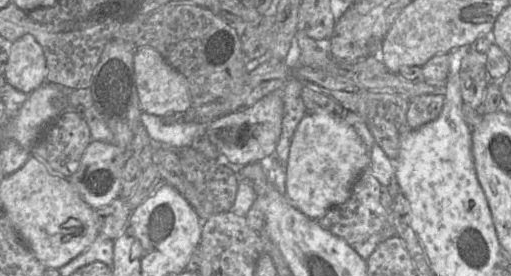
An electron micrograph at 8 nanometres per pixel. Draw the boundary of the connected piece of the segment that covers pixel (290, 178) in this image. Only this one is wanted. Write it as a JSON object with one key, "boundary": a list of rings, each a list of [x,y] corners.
{"boundary":[[[307,112],[293,134],[285,165],[287,200],[313,220],[323,217],[329,209],[343,204],[349,198],[353,183],[361,172],[369,167],[369,150],[356,130],[343,119],[328,114]]]}

